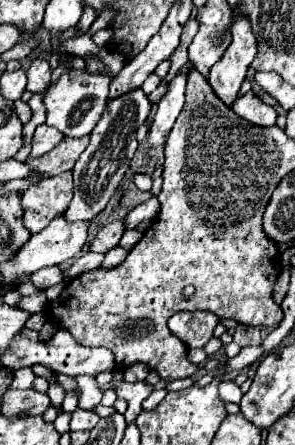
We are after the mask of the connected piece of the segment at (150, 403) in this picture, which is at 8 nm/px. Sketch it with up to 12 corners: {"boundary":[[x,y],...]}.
{"boundary":[[154,390],[142,410],[154,410],[166,396],[166,390]]}

